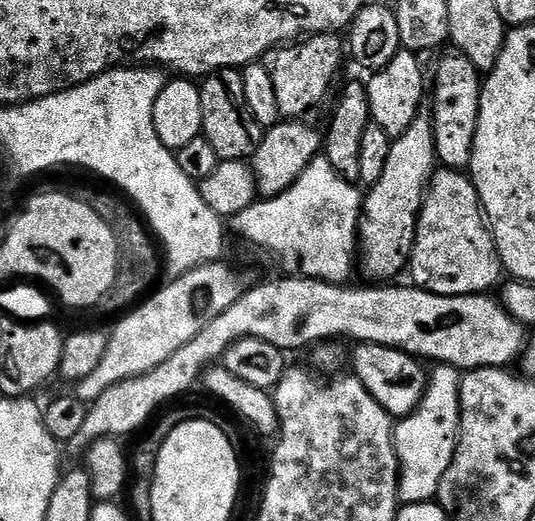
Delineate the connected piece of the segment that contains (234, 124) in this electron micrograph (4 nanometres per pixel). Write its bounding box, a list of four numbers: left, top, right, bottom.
[199,67,265,161]

